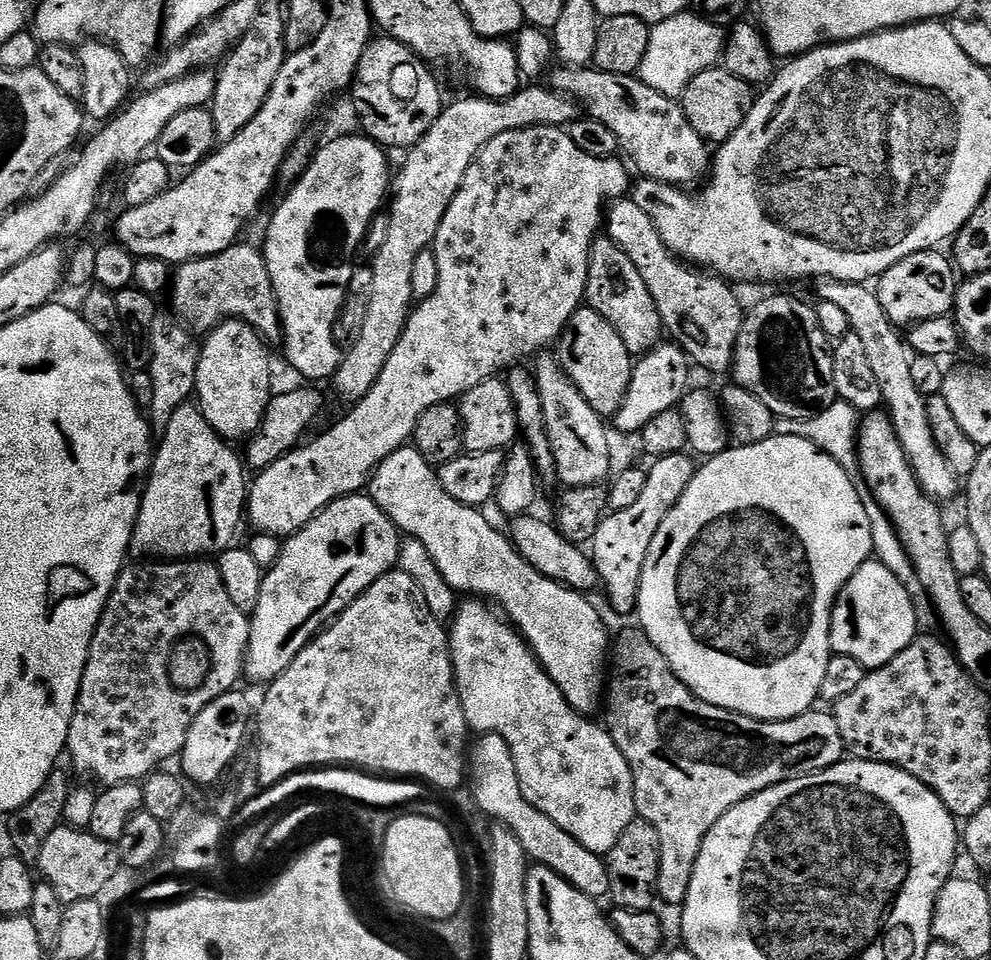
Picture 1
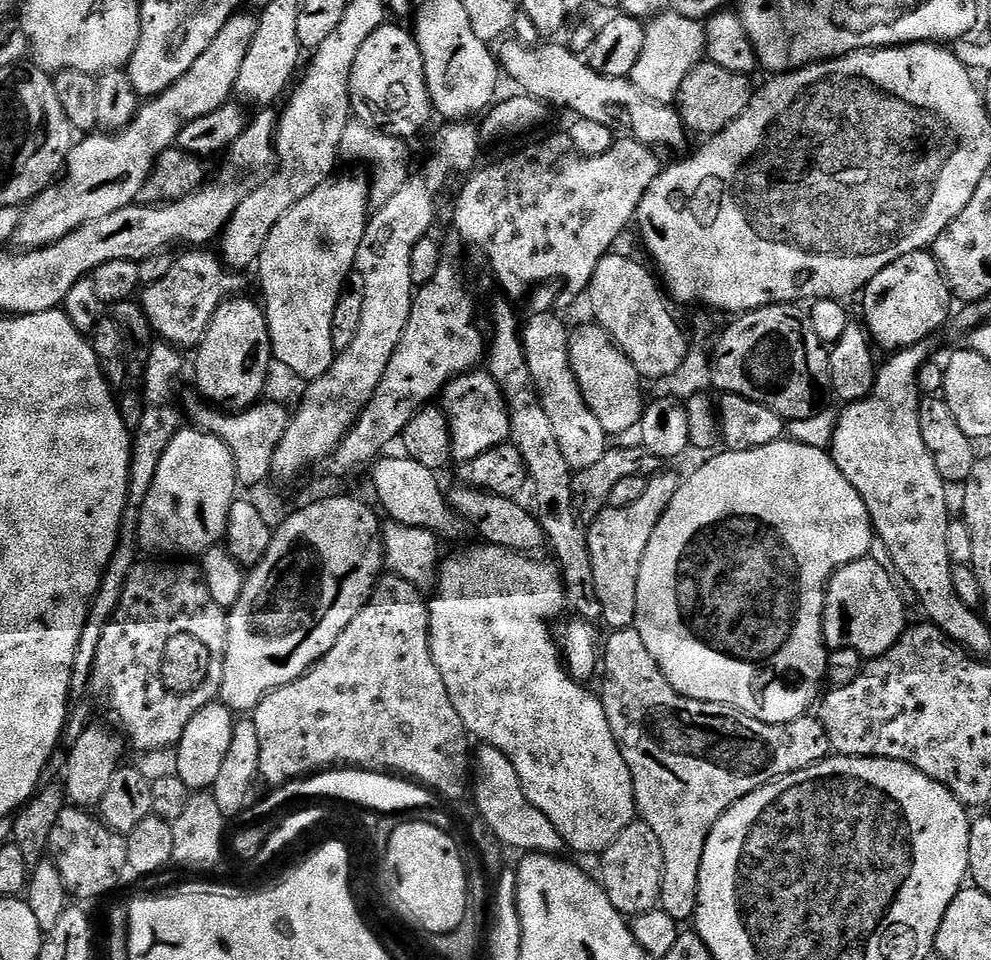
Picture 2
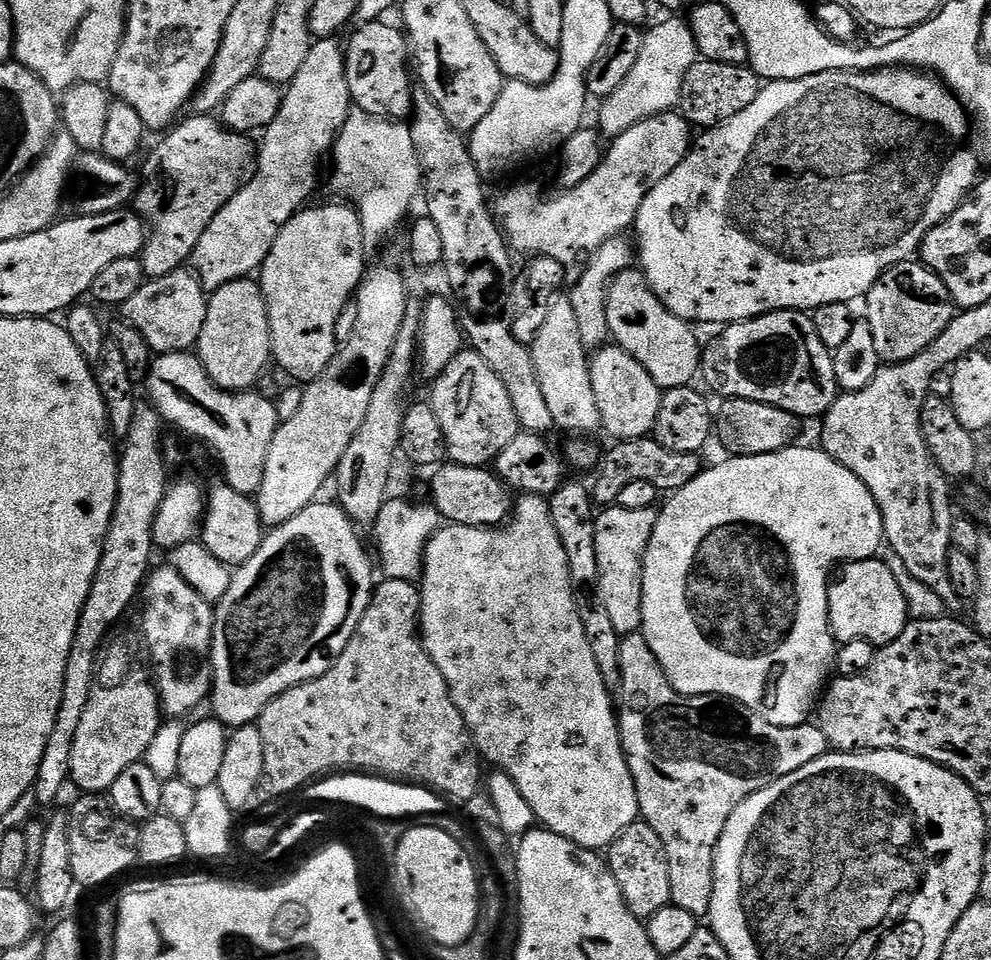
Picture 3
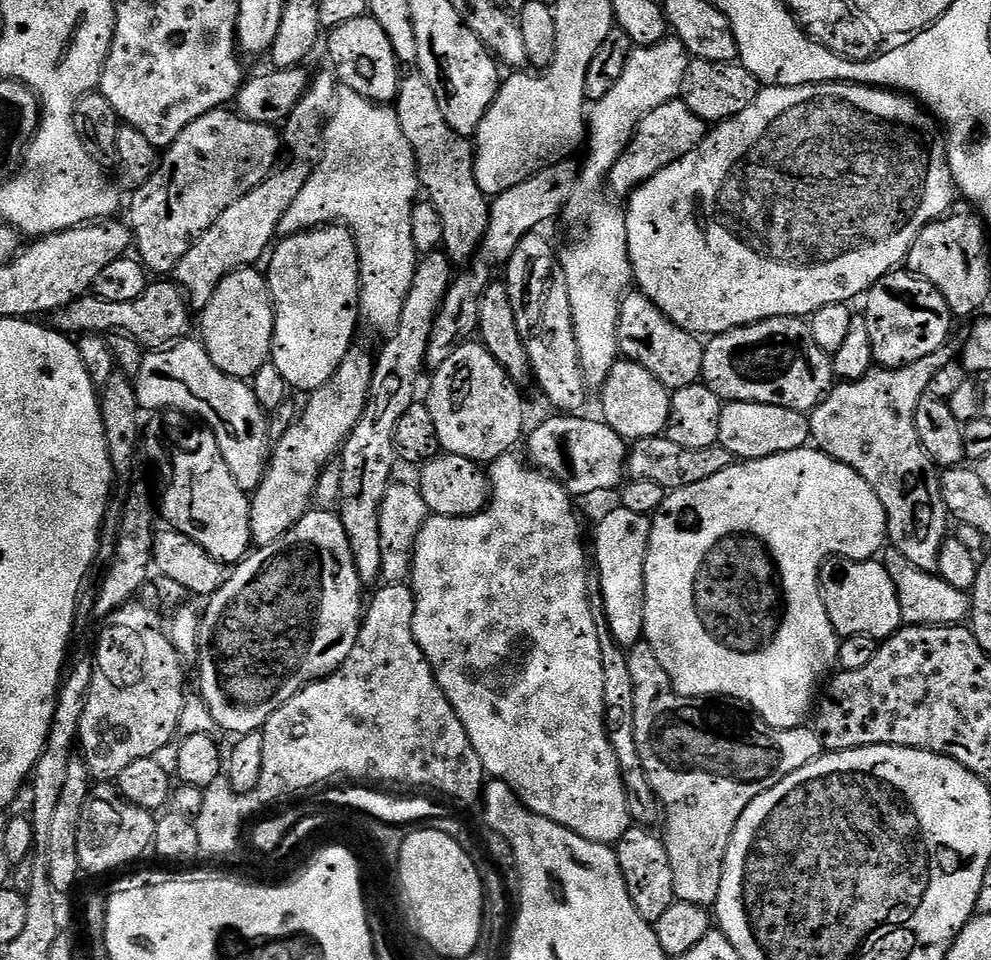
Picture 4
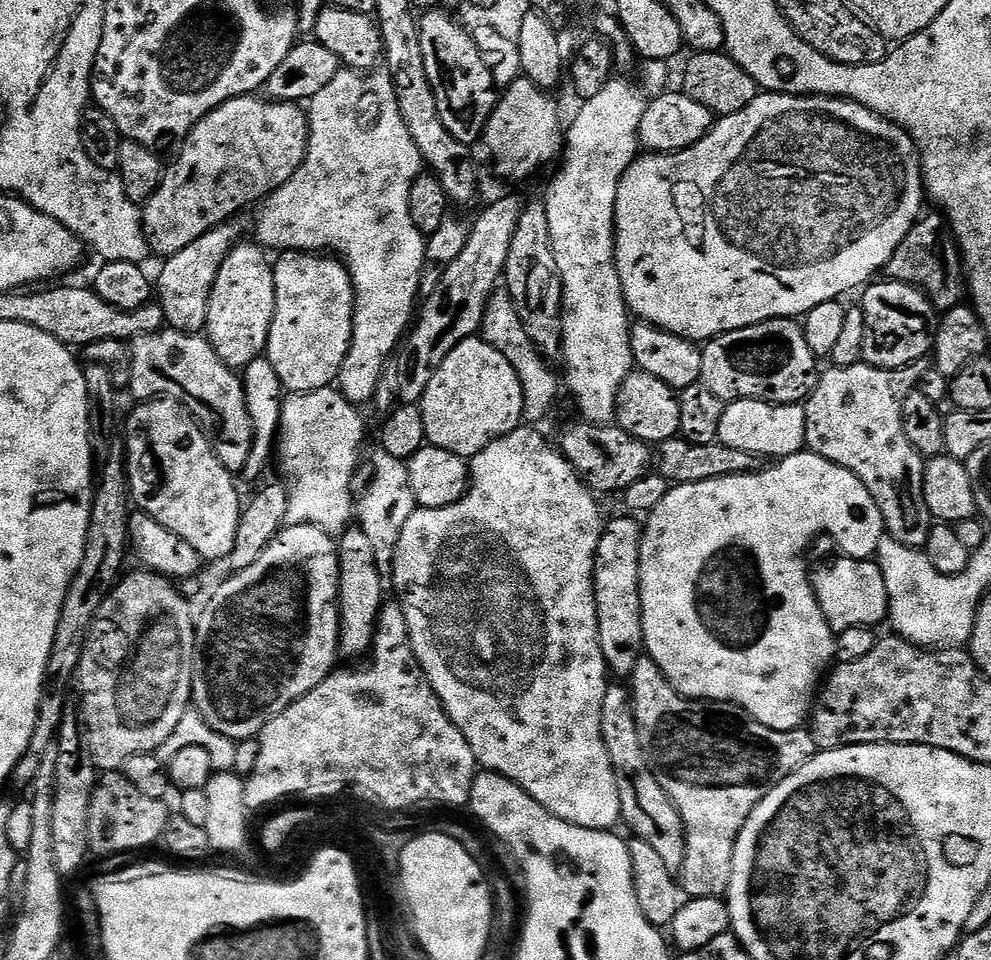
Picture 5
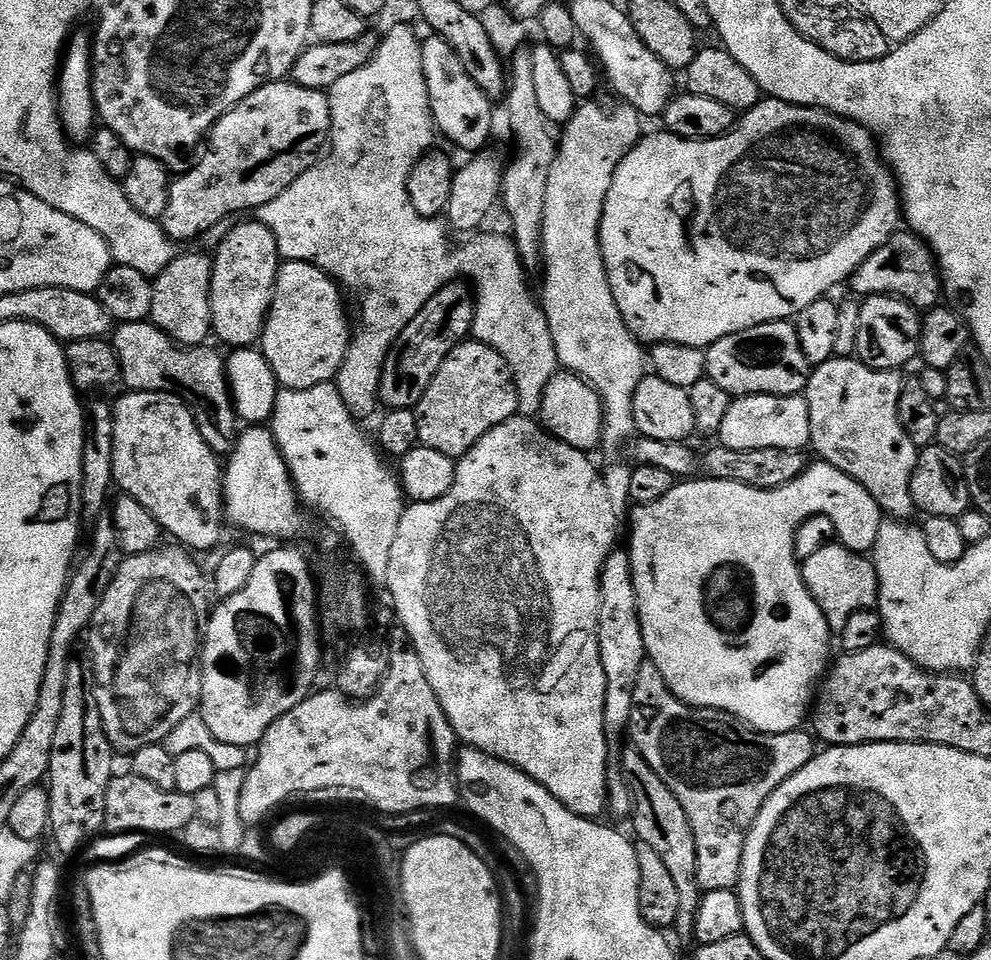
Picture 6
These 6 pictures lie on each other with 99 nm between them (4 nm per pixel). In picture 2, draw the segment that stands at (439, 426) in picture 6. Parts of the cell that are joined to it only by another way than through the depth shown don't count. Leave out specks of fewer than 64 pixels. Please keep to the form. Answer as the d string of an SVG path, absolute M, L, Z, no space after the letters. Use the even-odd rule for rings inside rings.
M473 370L455 376L444 387L442 407L450 422L453 461L473 460L478 458L478 454L486 454L486 450L503 444L509 439L508 407L502 398L502 390L498 382L494 382L494 378L489 376L487 371Z

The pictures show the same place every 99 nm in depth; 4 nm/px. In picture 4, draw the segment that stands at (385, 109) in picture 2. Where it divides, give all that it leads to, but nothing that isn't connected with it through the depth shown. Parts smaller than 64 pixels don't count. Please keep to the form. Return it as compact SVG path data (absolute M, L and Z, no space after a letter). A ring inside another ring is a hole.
M371 14L350 18L350 22L342 22L327 33L326 44L327 40L328 56L333 64L331 67L337 81L343 87L354 90L367 100L374 100L378 104L395 101L396 91L400 88L402 69L396 63L394 46L390 46L386 30L378 26L378 22Z

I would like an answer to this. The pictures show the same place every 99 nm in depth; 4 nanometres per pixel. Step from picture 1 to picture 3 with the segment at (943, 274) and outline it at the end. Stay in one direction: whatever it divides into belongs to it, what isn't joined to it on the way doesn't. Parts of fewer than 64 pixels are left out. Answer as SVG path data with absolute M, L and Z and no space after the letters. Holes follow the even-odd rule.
M912 258L887 268L868 292L866 303L866 319L870 334L874 334L874 347L881 361L888 364L901 364L922 354L934 338L946 330L954 315L954 305L942 278L938 278L938 274L934 274L924 263Z

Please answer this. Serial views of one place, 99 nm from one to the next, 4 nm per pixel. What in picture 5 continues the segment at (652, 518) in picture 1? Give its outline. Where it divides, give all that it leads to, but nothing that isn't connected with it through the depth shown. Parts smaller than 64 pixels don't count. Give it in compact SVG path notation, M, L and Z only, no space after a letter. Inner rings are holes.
M623 514L617 520L608 520L604 533L600 535L594 566L594 598L598 614L598 642L602 646L604 660L608 663L609 673L616 678L631 677L634 666L638 666L641 656L645 655L644 627L642 626L642 598L640 597L640 538L642 524L639 519Z

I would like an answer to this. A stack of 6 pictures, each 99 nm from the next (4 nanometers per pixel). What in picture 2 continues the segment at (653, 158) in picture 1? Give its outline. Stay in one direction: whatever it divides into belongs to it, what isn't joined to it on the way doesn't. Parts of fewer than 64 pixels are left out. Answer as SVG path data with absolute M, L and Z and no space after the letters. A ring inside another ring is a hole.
M515 38L505 39L499 45L500 52L498 48L498 63L503 75L507 79L509 76L523 95L548 106L557 104L560 108L569 108L573 117L598 122L621 137L657 149L683 146L686 129L673 105L655 104L653 100L647 100L631 79L599 76L583 55L577 54L571 47L563 48L556 43L560 42L544 42L537 47L528 47Z

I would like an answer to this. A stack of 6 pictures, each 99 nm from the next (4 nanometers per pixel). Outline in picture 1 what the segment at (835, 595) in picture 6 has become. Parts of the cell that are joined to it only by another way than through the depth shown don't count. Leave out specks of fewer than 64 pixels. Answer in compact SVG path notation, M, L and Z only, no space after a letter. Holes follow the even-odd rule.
M870 558L858 566L832 606L830 642L833 653L862 662L865 670L881 668L890 658L898 658L918 635L916 604L912 599L913 593L908 592L880 560Z

